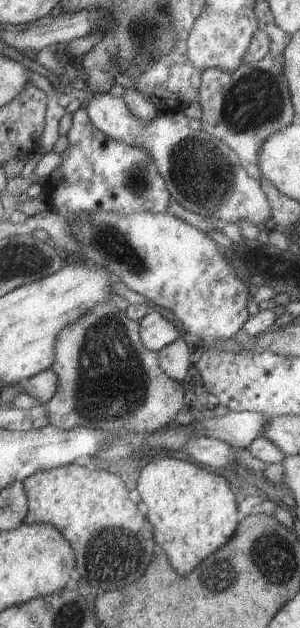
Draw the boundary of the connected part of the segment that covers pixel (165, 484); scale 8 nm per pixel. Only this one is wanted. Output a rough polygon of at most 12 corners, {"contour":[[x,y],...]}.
{"contour":[[148,463],[137,490],[153,535],[190,573],[236,532],[226,479]]}

